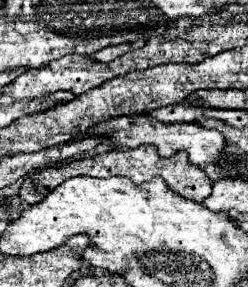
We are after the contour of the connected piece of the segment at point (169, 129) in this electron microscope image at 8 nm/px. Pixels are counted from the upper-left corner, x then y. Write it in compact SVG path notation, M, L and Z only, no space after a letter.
M145 115L137 117L115 117L111 121L105 121L101 125L95 125L87 133L107 133L111 137L111 143L115 147L139 147L139 145L153 145L157 147L161 157L171 157L179 151L185 151L189 155L189 163L197 167L209 167L221 161L223 149L227 149L227 141L219 131L207 129L199 123L159 123L155 119L149 119Z

